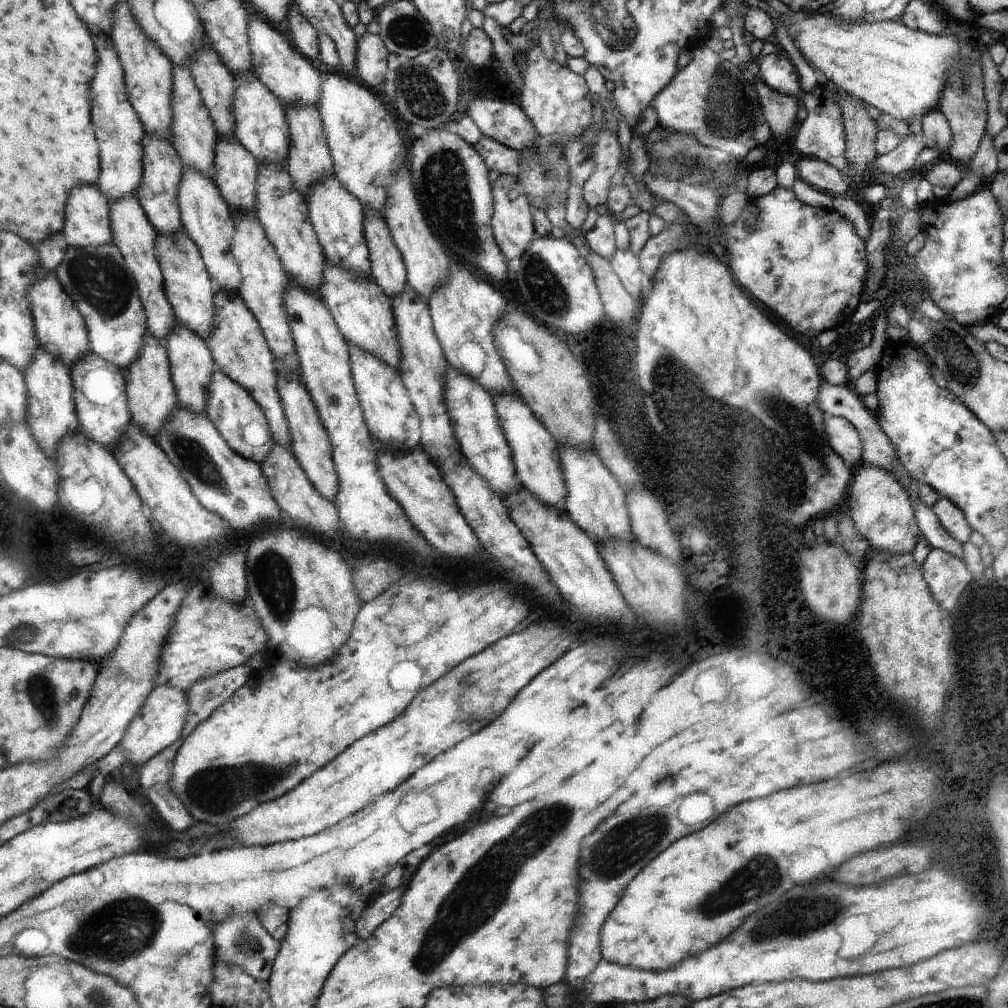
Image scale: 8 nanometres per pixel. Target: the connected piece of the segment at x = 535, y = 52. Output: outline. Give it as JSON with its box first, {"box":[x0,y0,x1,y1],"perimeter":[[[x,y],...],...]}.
{"box":[517,46,592,135],"perimeter":[[[536,46],[528,52],[527,69],[522,73],[522,78],[523,87],[517,93],[518,102],[540,135],[580,135],[582,130],[592,126],[592,106],[586,98],[588,90],[583,75],[576,74],[555,59],[546,58],[542,46]]]}

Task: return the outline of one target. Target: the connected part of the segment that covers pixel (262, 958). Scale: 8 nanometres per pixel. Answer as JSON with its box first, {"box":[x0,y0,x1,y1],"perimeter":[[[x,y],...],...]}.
{"box":[215,913,281,983],"perimeter":[[[248,913],[230,915],[216,927],[215,941],[218,960],[222,959],[225,963],[233,964],[264,983],[270,978],[273,962],[281,944],[262,926],[258,916]]]}

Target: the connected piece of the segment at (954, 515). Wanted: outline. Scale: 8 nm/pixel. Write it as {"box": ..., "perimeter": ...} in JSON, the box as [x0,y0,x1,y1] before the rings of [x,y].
{"box":[931,498,974,543],"perimeter":[[[939,498],[931,509],[950,536],[958,539],[961,543],[970,540],[974,530],[969,525],[969,521],[961,507],[950,499]]]}

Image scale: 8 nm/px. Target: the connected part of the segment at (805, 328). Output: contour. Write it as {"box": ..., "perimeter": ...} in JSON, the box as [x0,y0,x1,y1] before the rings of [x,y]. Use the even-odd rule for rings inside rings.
{"box":[723,186,868,336],"perimeter":[[[777,186],[772,192],[765,194],[764,196],[752,197],[748,200],[748,204],[745,206],[743,213],[738,217],[738,220],[733,225],[728,225],[723,230],[723,244],[727,249],[728,256],[730,256],[730,268],[732,268],[732,274],[736,276],[736,280],[746,288],[748,286],[748,292],[760,300],[764,306],[770,306],[770,310],[774,310],[782,320],[786,316],[786,322],[790,324],[792,330],[796,330],[798,334],[804,334],[804,336],[817,336],[824,330],[832,330],[836,326],[842,326],[846,324],[858,304],[860,304],[860,294],[862,294],[862,286],[864,286],[864,278],[866,278],[866,270],[868,270],[868,260],[866,260],[866,241],[862,240],[858,233],[855,231],[854,225],[843,216],[840,216],[838,212],[832,209],[820,210],[816,207],[807,205],[794,195],[792,189],[785,189]],[[816,310],[818,310],[818,316],[824,318],[824,320],[816,320]]]}

